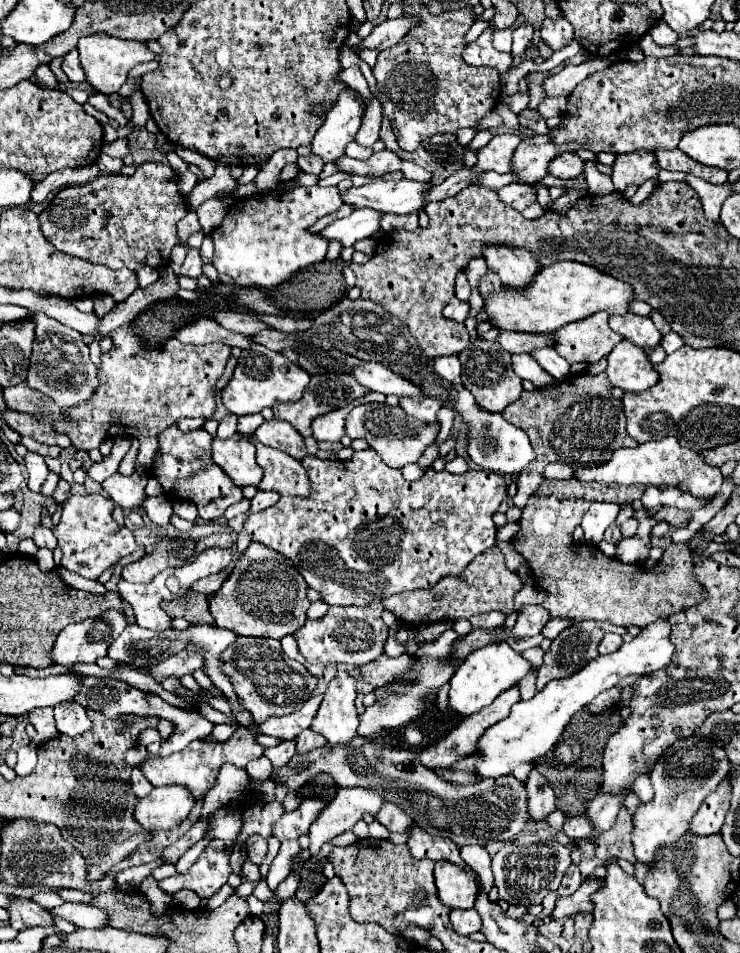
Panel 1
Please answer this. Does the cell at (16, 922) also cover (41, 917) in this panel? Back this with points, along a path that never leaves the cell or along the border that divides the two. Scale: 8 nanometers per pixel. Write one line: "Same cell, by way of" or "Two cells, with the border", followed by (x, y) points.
Same cell, by way of (16, 909)

